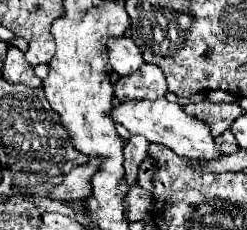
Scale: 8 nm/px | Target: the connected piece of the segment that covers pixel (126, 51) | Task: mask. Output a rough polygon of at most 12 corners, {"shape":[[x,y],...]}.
{"shape":[[126,36],[108,38],[108,58],[120,76],[144,62],[140,48]]}

